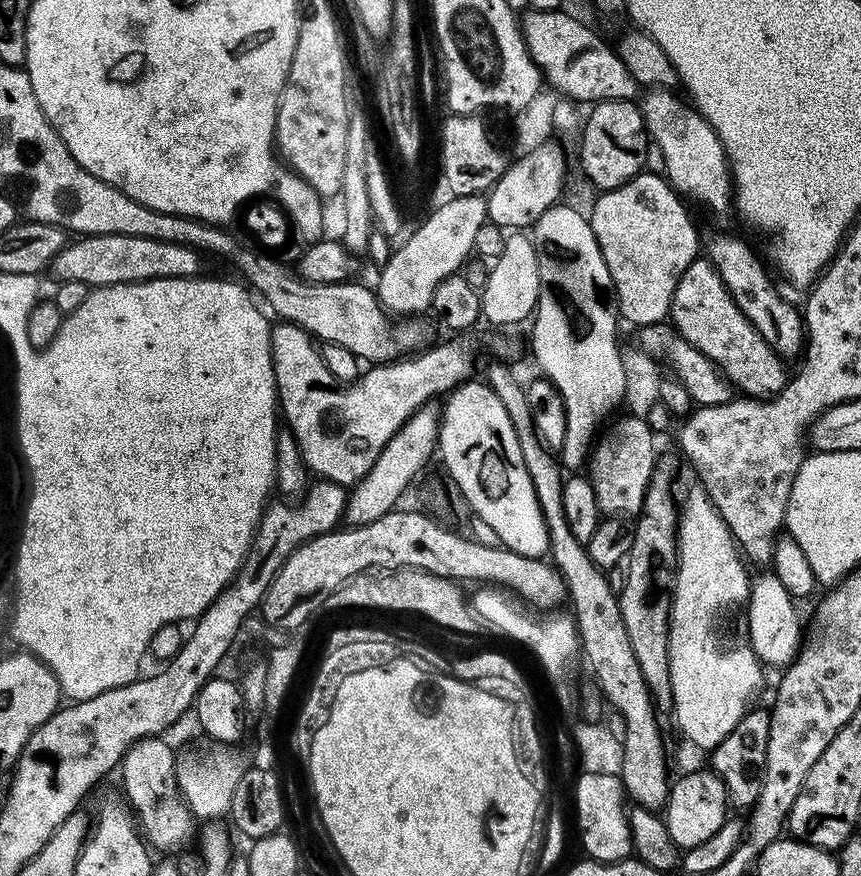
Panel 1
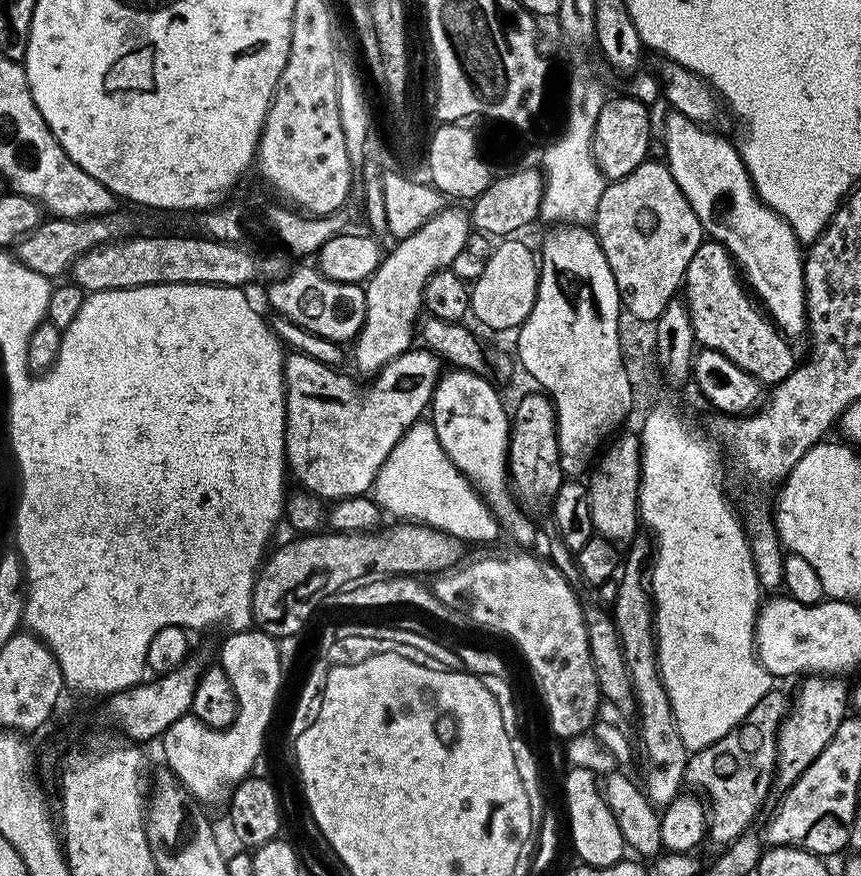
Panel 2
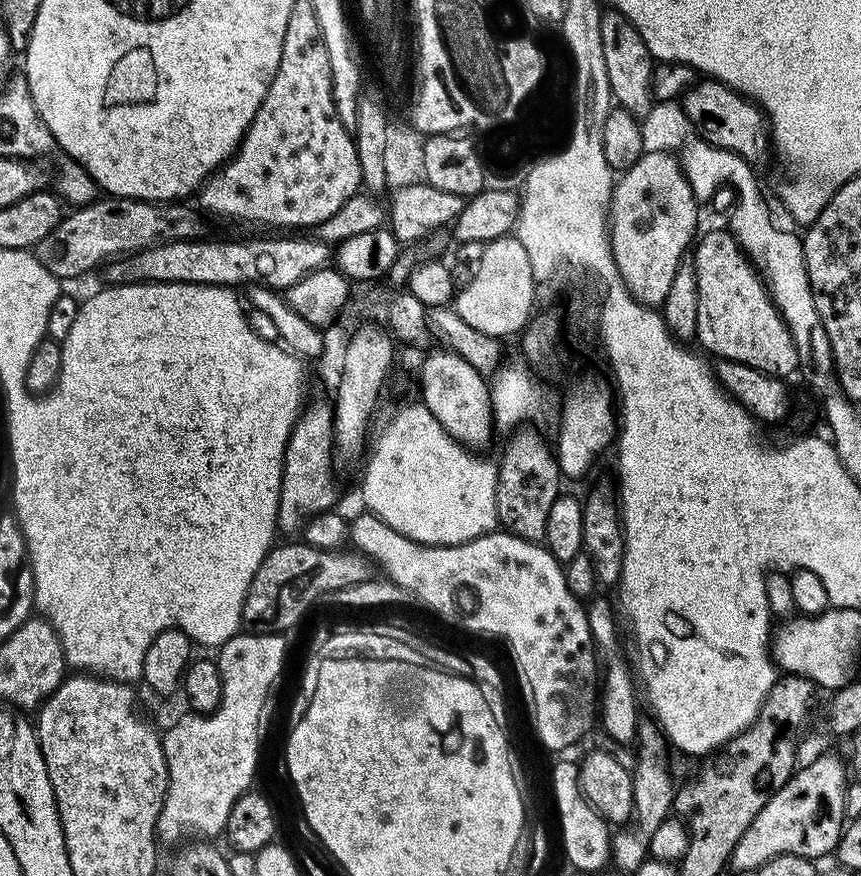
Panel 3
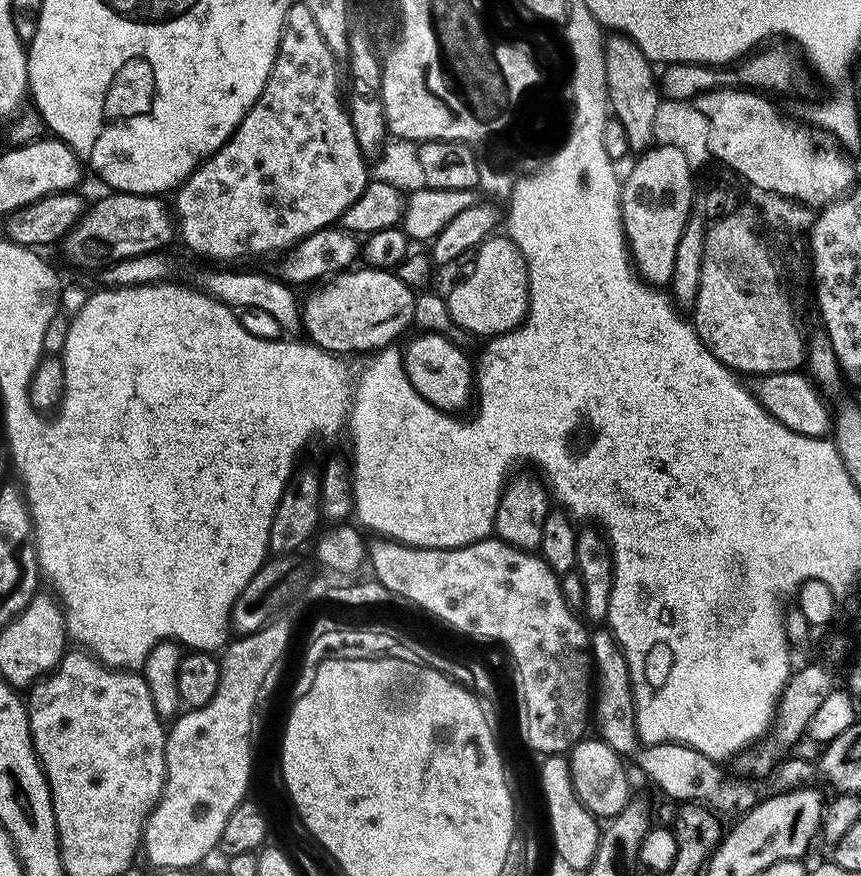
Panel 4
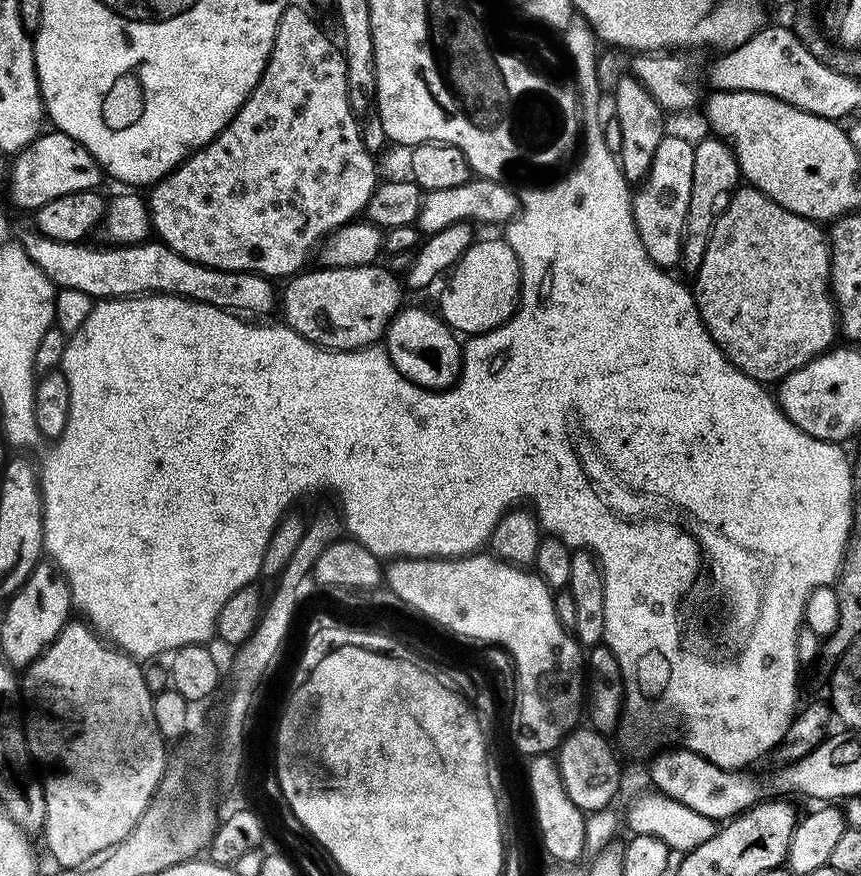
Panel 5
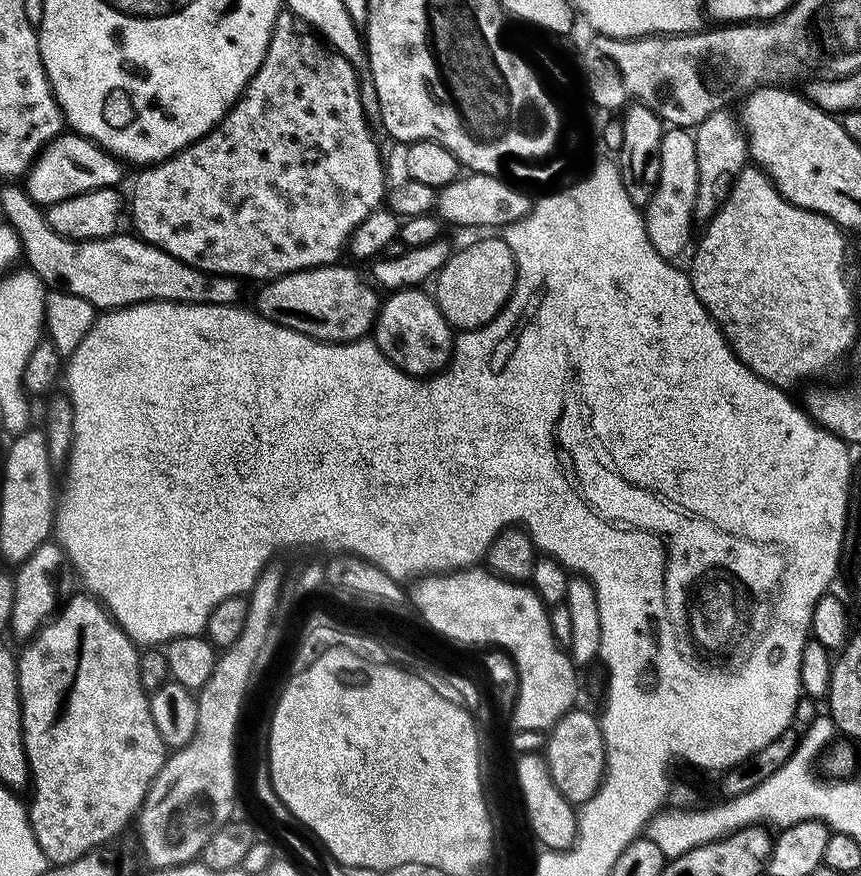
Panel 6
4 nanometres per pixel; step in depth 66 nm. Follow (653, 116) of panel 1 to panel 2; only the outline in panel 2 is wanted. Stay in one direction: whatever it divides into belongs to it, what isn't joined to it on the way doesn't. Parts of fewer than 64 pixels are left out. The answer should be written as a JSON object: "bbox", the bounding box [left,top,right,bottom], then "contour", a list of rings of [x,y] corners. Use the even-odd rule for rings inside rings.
{"bbox":[662,111,808,342],"contour":[[[673,111],[667,113],[662,134],[665,134],[664,152],[668,155],[666,163],[670,174],[674,182],[678,182],[678,190],[686,194],[690,210],[698,214],[698,222],[705,233],[732,255],[755,299],[785,337],[792,342],[805,339],[808,330],[805,253],[792,226],[761,202],[742,162],[739,147],[721,133],[703,129],[690,118]]]}

